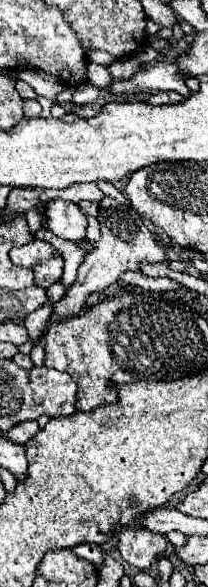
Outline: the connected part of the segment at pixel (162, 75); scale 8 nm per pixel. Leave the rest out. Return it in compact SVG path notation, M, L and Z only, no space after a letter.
M156 62L150 64L148 70L134 74L130 80L112 82L110 92L114 94L138 94L138 92L154 92L154 90L174 90L188 98L192 92L180 78L178 66L174 62Z

